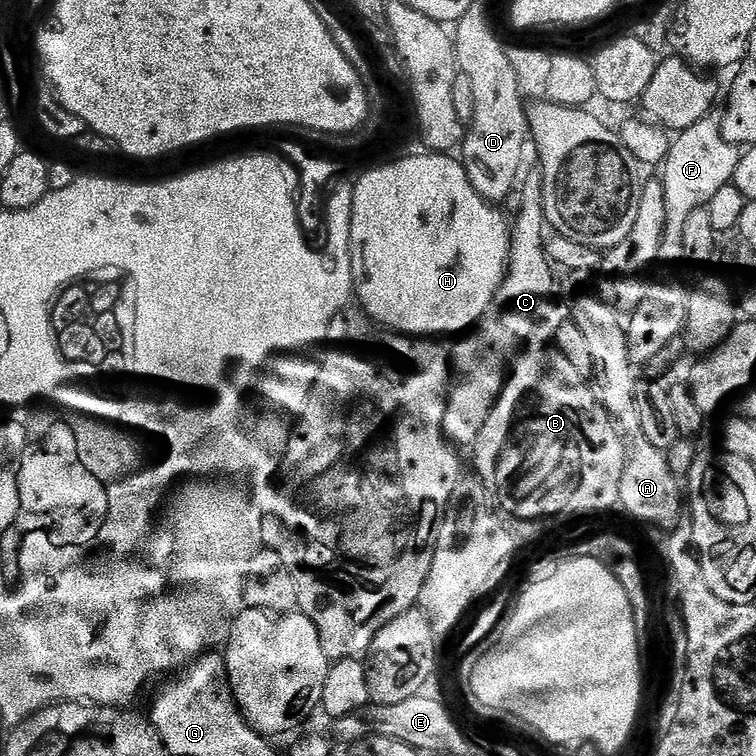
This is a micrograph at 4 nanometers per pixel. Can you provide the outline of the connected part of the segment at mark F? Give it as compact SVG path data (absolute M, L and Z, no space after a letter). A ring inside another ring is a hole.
M715 115L703 116L694 126L675 133L668 145L668 156L662 165L662 179L666 196L666 224L660 243L659 259L685 259L682 246L682 226L686 226L686 218L691 210L707 206L710 198L722 190L722 186L733 183L733 176L742 155L735 144L726 142L720 132L720 120Z

